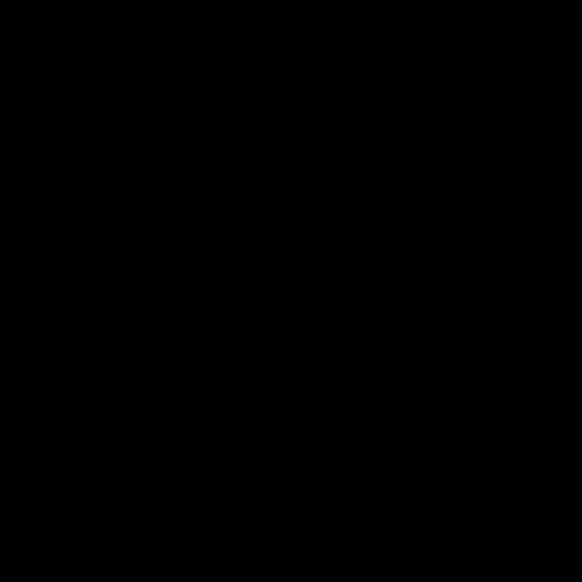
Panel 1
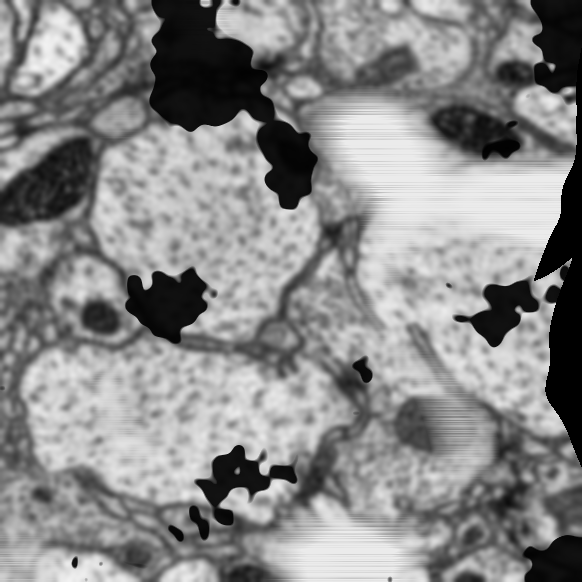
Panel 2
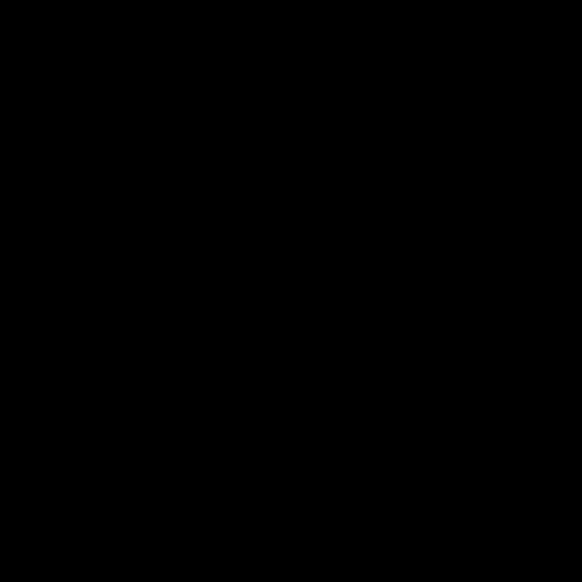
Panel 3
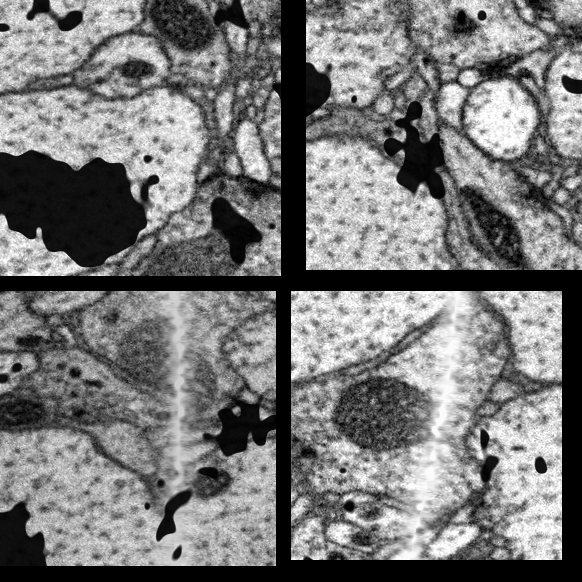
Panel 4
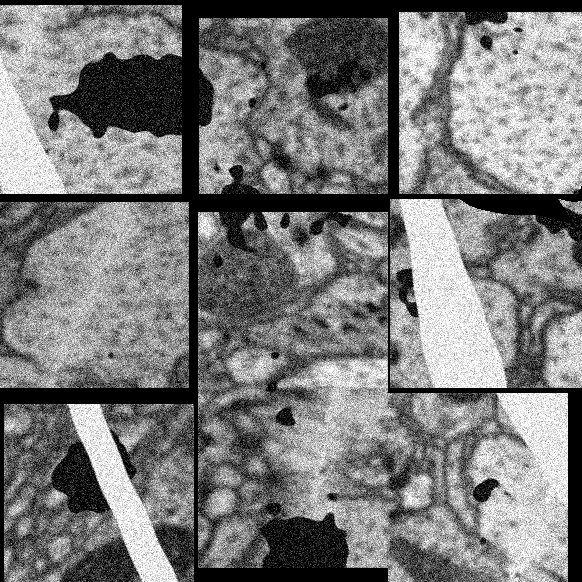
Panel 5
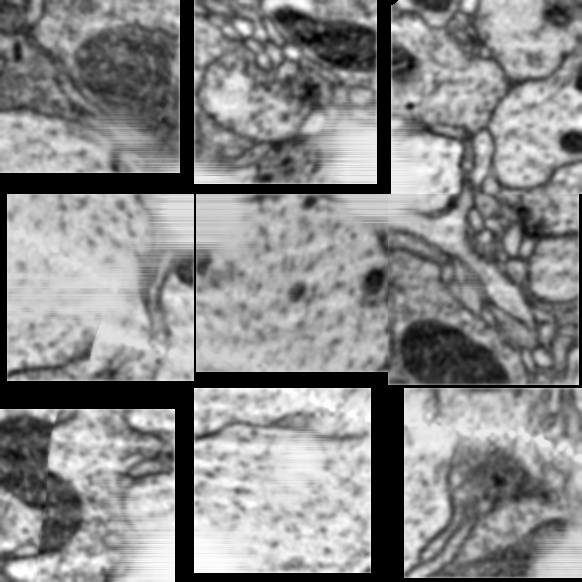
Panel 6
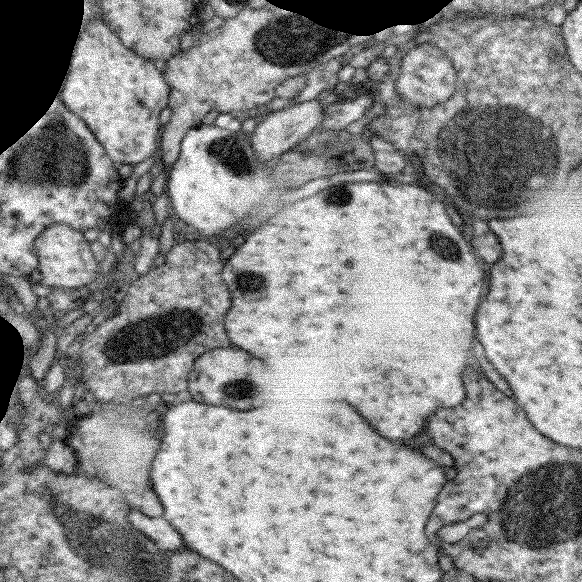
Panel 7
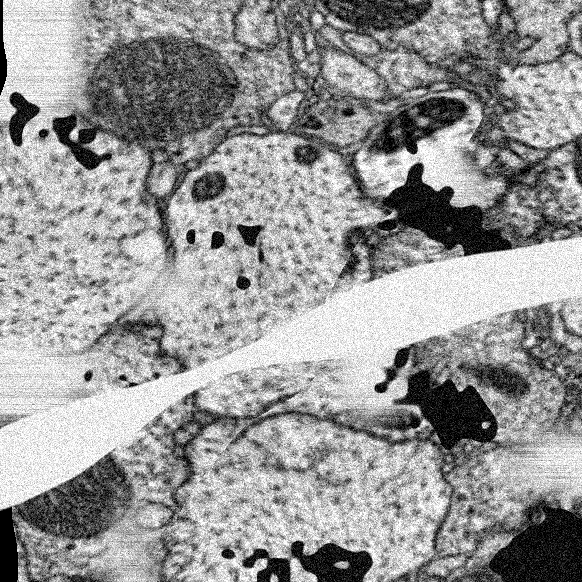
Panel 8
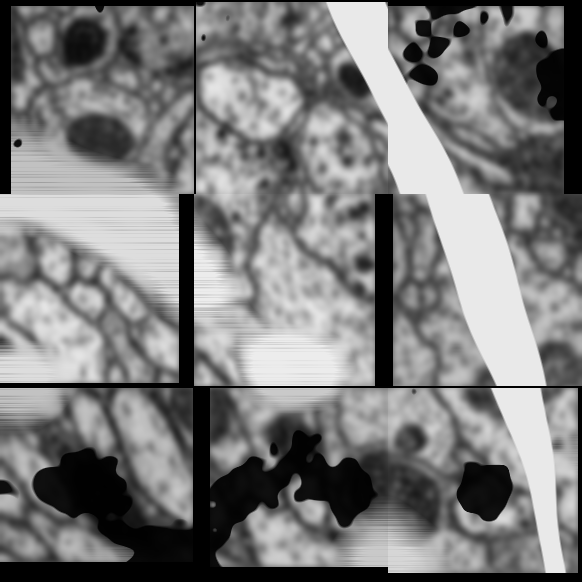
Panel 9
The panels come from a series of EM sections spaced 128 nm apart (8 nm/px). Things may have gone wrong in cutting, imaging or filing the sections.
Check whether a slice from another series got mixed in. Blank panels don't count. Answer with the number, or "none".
9

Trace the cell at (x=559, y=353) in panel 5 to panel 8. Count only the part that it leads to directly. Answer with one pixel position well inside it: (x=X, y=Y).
(x=426, y=142)

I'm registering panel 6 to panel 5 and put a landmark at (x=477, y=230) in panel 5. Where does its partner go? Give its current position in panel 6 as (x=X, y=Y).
(x=516, y=33)

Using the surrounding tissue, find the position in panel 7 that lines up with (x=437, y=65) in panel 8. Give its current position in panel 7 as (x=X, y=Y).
(x=236, y=101)

